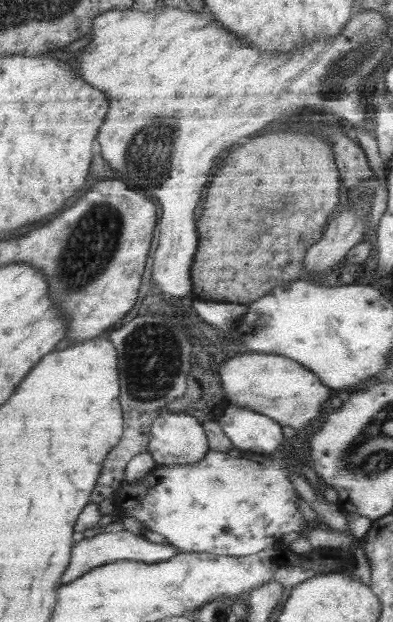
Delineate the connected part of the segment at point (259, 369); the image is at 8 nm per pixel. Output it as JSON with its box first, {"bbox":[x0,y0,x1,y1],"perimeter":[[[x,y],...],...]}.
{"bbox":[219,351,335,429],"perimeter":[[[245,351],[219,367],[219,379],[222,396],[229,405],[253,410],[291,429],[307,427],[309,421],[321,415],[327,399],[335,400],[335,395],[327,386],[321,385],[321,381],[317,381],[314,373],[279,355],[259,355]]]}

